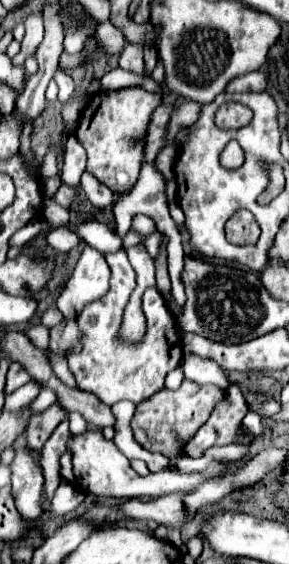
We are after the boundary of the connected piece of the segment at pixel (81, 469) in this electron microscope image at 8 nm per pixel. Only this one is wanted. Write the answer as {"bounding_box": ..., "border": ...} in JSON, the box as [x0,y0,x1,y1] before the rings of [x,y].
{"bounding_box":[68,430,230,500],"border":[[[88,430],[84,434],[76,434],[70,442],[68,448],[72,450],[72,466],[74,466],[74,478],[76,482],[82,482],[80,486],[94,494],[94,496],[102,496],[102,498],[122,498],[122,500],[134,500],[134,498],[156,498],[156,496],[164,496],[164,494],[172,494],[172,492],[192,492],[196,490],[204,480],[212,478],[212,476],[220,476],[228,470],[230,462],[224,460],[216,460],[212,462],[204,472],[200,474],[178,474],[178,472],[170,472],[170,470],[162,470],[158,474],[150,474],[150,476],[138,476],[132,468],[128,458],[116,448],[116,444],[112,440],[106,440],[102,436],[100,430]]]}

